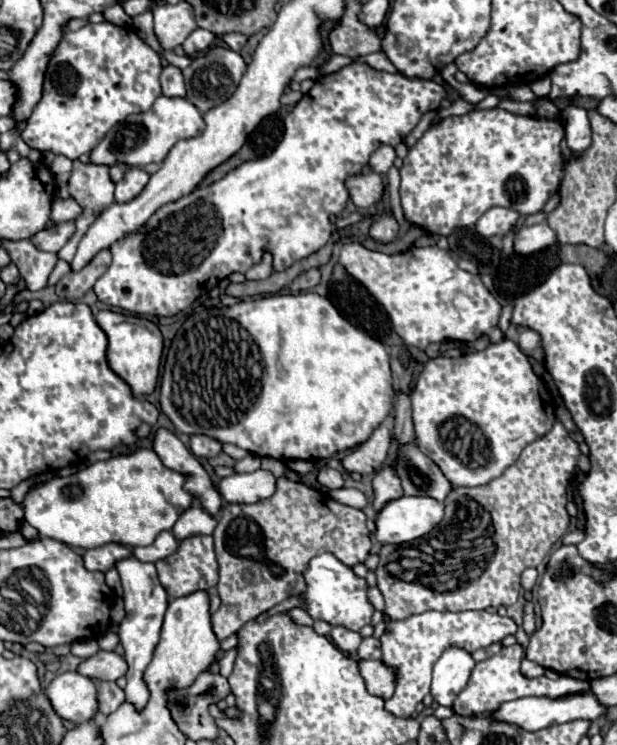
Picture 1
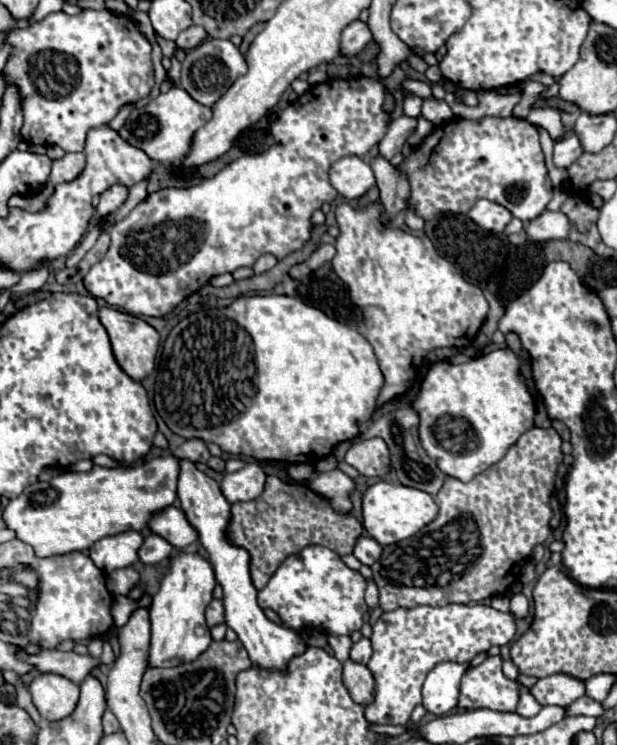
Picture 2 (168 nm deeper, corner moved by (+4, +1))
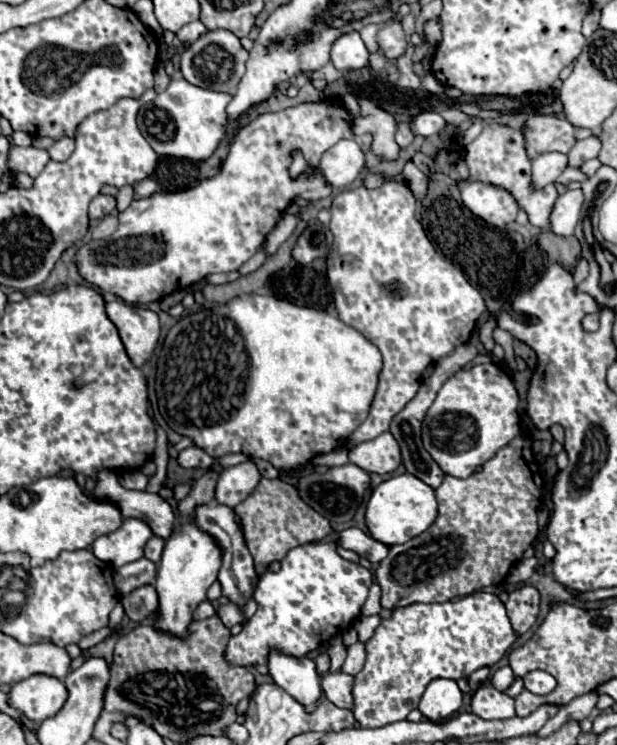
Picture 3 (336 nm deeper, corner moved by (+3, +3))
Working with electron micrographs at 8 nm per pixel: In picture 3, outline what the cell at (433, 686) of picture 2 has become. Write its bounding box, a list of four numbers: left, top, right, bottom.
[417,679,463,723]

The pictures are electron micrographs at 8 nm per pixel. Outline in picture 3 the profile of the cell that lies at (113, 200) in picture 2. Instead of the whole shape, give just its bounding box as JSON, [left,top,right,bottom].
[89,195,115,221]

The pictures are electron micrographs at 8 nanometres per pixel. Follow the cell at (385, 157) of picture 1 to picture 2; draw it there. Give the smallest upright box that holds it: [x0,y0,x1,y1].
[378,115,416,161]

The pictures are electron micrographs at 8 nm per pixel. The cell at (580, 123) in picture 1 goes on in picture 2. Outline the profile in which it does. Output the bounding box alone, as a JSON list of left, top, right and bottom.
[554,129,584,167]

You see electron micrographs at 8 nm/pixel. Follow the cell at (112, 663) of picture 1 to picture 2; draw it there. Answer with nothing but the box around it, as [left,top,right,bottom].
[16,649,100,683]

